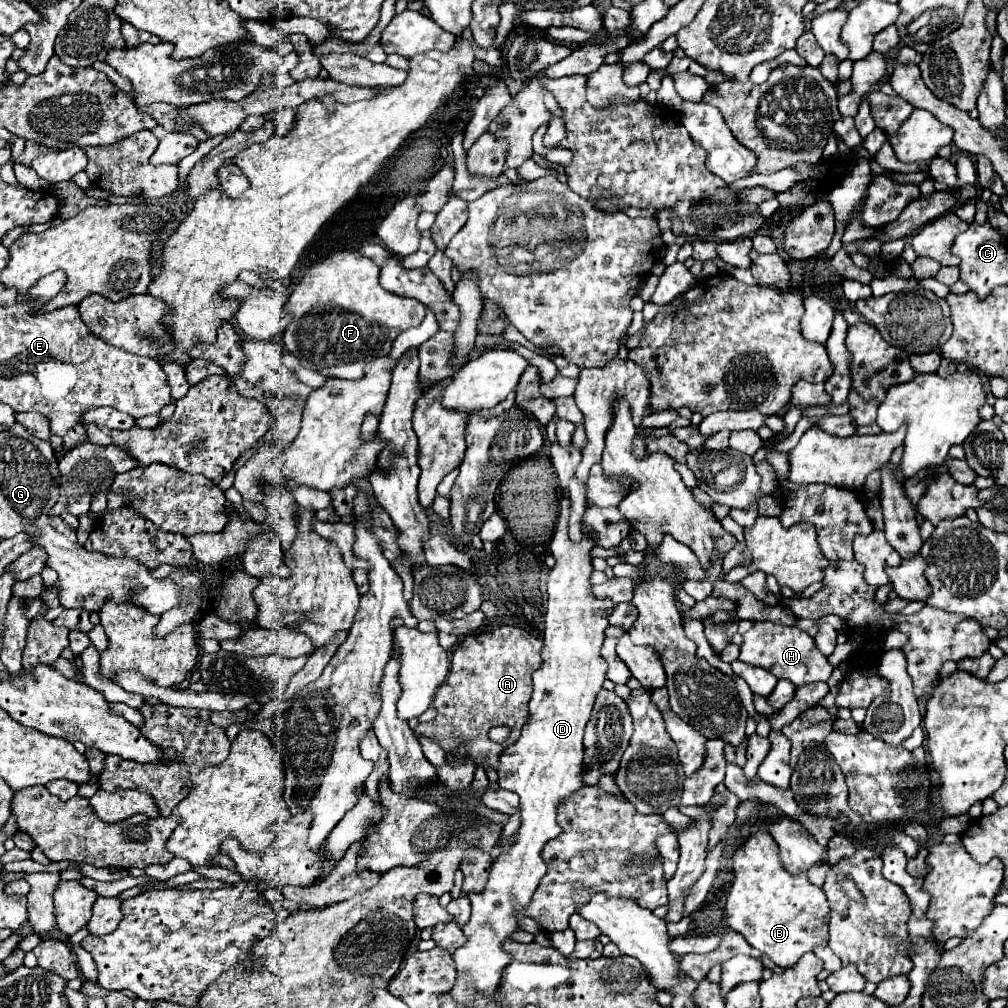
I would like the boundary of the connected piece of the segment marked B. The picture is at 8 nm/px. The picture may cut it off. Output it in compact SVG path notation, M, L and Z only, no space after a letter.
M767 831L747 837L733 855L733 885L727 897L727 923L741 933L751 947L767 955L779 967L793 967L799 957L829 941L829 903L819 887L813 887L807 873L791 875L781 867L777 843Z

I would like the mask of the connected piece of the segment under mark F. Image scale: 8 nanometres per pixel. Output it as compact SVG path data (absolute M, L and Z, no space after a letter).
M357 251L333 253L325 261L311 267L291 293L285 309L293 315L293 323L283 335L285 349L293 353L303 367L319 371L325 377L341 379L359 379L369 359L389 353L397 335L409 327L417 327L427 313L425 305L417 303L417 299L389 295L389 291L379 285L379 267L369 257Z

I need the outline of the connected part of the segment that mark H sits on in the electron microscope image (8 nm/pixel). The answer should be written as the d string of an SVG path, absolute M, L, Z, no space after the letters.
M757 621L745 635L743 635L743 645L741 645L741 661L763 667L771 671L777 679L787 679L795 687L801 683L813 683L813 681L827 681L835 669L827 661L827 657L815 647L815 641L799 627L781 627L775 623L765 623Z

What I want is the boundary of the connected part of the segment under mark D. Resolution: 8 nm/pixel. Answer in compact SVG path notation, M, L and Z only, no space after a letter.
M567 495L561 497L561 509L559 509L559 519L555 527L555 535L551 539L551 555L555 557L555 567L549 571L549 603L547 603L547 615L545 615L545 645L543 645L543 655L541 655L541 667L533 673L533 697L529 701L529 711L531 719L525 723L521 729L521 737L517 743L509 745L505 753L501 755L501 767L499 767L499 787L513 791L521 797L521 827L517 831L517 841L509 849L509 853L499 855L499 859L491 865L489 869L489 881L487 887L481 895L473 893L469 895L473 913L469 923L463 927L463 933L467 937L467 943L459 947L453 953L453 961L457 967L457 983L451 991L453 999L467 1003L469 999L475 999L477 993L481 995L495 995L501 979L501 971L511 963L511 955L503 951L503 941L509 939L509 935L519 929L515 917L519 915L519 907L525 907L529 899L533 897L533 891L537 889L537 883L543 879L547 867L545 861L541 859L541 847L557 837L561 833L561 827L557 827L557 807L561 805L561 799L565 795L571 795L581 787L581 761L583 761L583 731L585 725L591 717L597 693L603 687L605 673L607 673L607 663L601 659L599 651L605 639L605 629L609 627L609 615L615 609L615 603L611 599L597 599L593 595L591 587L591 573L593 573L593 563L591 563L591 551L597 547L595 533L591 527L581 525L581 541L573 543L567 535L567 521L569 521L569 511L571 511L571 499Z

